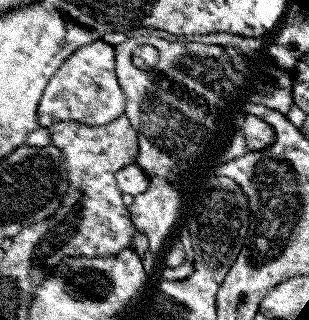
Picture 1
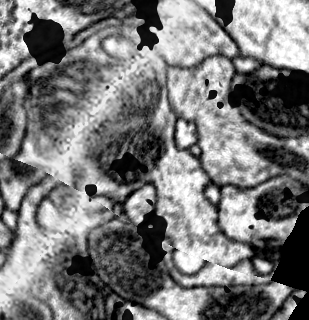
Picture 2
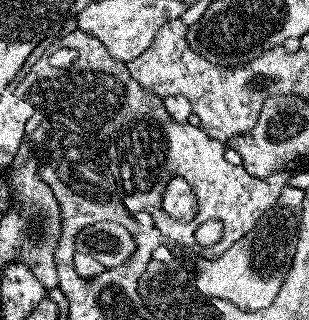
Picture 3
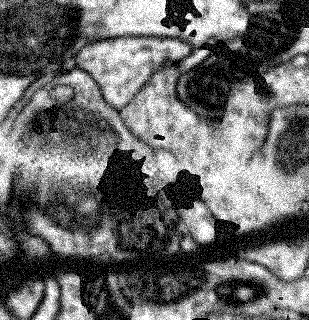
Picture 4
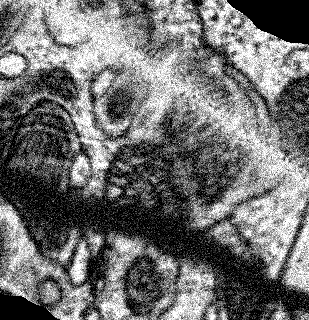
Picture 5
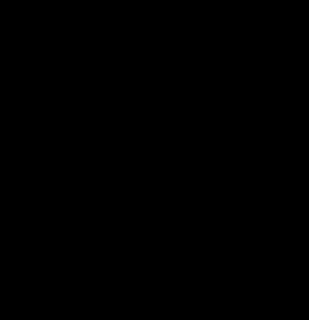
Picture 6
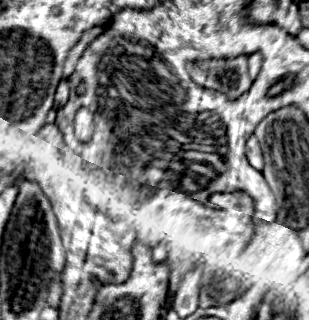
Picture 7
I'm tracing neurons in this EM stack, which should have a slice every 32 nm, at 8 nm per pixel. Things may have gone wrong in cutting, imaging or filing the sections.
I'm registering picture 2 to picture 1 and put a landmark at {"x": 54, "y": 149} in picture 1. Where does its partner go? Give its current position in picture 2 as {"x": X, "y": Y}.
{"x": 236, "y": 79}

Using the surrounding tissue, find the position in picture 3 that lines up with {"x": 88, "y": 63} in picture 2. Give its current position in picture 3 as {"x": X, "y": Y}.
{"x": 45, "y": 83}

